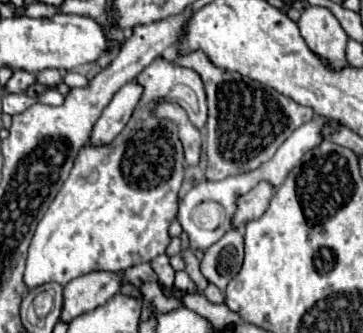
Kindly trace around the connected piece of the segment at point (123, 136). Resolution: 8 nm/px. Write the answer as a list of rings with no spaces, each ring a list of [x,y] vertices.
[[[164,57],[154,59],[138,77],[136,83],[144,87],[144,93],[128,121],[128,125],[122,129],[122,133],[104,147],[92,147],[84,145],[76,157],[76,163],[70,171],[70,177],[64,181],[60,193],[50,203],[46,215],[36,227],[34,239],[28,249],[26,259],[26,271],[24,271],[24,285],[28,289],[34,289],[42,283],[60,283],[66,285],[68,281],[92,273],[92,271],[126,271],[128,267],[140,265],[144,261],[152,261],[156,255],[164,253],[168,243],[172,241],[168,235],[168,225],[178,213],[178,191],[182,185],[184,175],[184,153],[182,143],[178,139],[178,129],[172,123],[166,123],[164,119],[156,119],[152,115],[152,107],[170,95],[170,91],[176,85],[186,85],[196,93],[198,109],[194,111],[190,105],[188,117],[196,127],[206,125],[206,93],[202,79],[196,71],[178,67],[172,61],[166,61]]]

